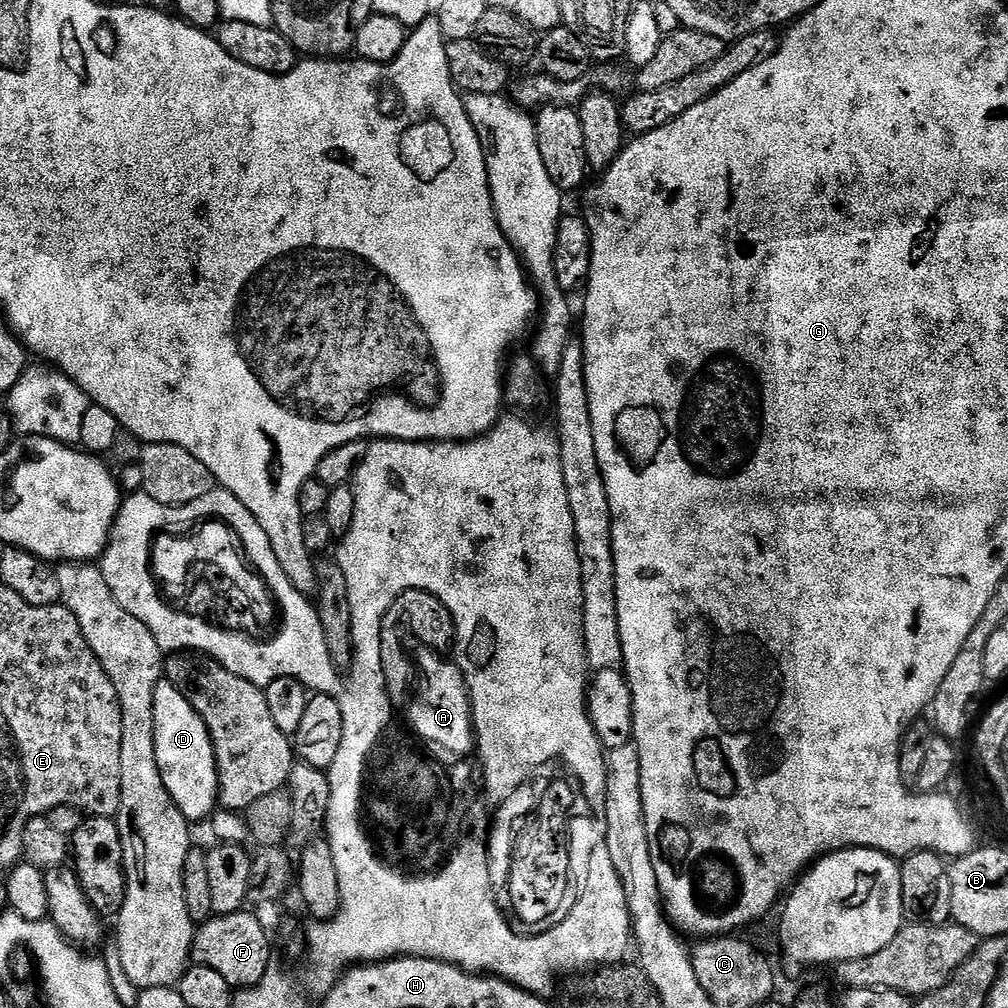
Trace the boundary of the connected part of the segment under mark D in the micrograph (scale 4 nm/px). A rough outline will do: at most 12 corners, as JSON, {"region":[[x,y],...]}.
{"region":[[163,678],[154,690],[162,782],[189,822],[220,798],[198,710]]}

